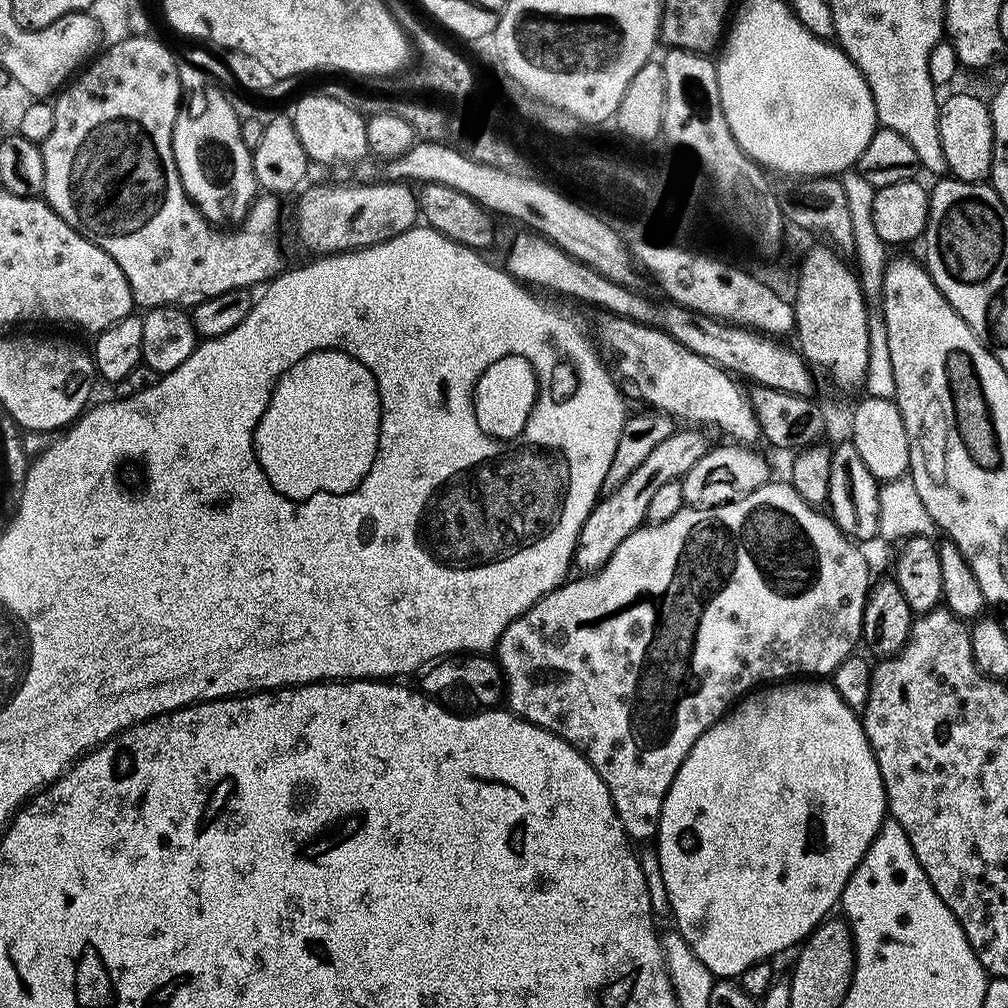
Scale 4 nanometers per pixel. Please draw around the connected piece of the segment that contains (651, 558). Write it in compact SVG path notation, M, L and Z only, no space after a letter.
M791 482L763 484L753 492L746 492L714 508L679 508L661 524L649 523L634 530L634 534L630 534L614 554L610 554L599 572L576 578L580 580L569 579L552 592L547 592L534 607L510 621L500 635L494 656L506 677L507 707L522 719L573 744L588 759L590 766L598 770L602 782L606 782L624 832L633 841L651 841L655 837L660 829L664 795L670 790L686 754L690 754L700 735L718 723L737 701L769 682L831 677L839 664L857 651L856 643L859 645L862 640L864 607L870 591L868 560L831 515L824 513L823 516L820 512L823 511L819 507L808 504L796 493Z

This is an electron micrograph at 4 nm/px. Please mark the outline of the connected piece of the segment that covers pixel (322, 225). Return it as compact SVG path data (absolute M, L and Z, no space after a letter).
M388 183L392 184L316 184L313 188L305 187L299 193L300 201L296 204L297 242L306 251L316 252L312 254L339 254L354 252L357 248L369 248L402 234L408 228L417 227L417 193L411 192L407 183Z

